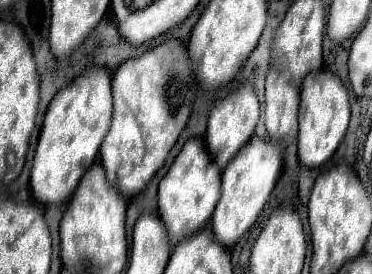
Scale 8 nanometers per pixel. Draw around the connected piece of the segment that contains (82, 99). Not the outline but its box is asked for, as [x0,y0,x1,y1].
[30,67,110,203]

